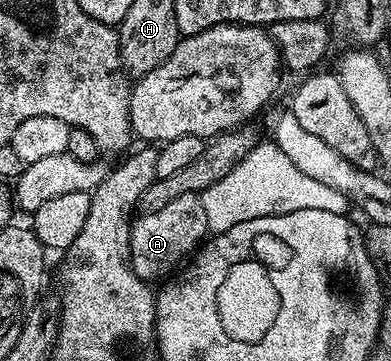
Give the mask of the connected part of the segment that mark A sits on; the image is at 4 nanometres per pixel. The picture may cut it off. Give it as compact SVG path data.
M197 193L177 195L177 199L172 199L165 207L161 207L161 211L134 218L131 226L131 267L142 281L162 282L176 272L175 265L182 266L204 244L208 233L202 196Z

